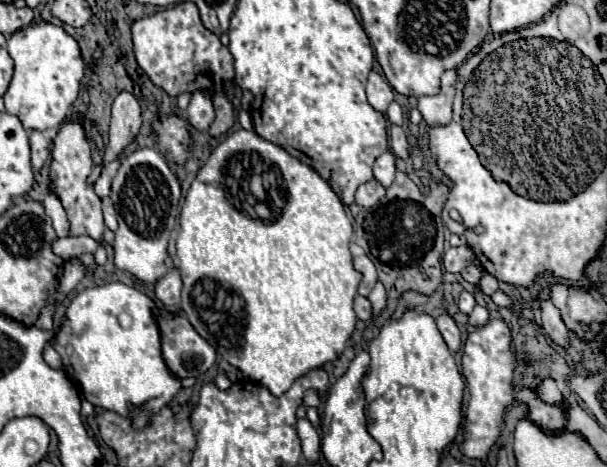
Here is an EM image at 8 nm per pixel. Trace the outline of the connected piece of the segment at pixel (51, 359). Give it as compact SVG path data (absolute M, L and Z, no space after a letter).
M47 344L47 348L43 350L43 358L45 358L45 362L47 362L51 368L62 369L61 356L53 350L53 346L51 346L51 344Z

